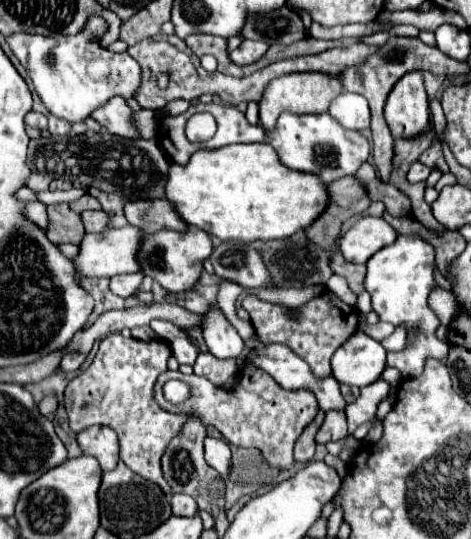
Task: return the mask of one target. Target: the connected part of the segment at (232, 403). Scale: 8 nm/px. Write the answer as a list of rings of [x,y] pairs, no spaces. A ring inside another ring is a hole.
[[[246,367],[240,371],[240,381],[236,383],[234,389],[224,391],[216,385],[212,385],[208,379],[202,379],[198,375],[182,375],[180,371],[166,371],[158,377],[156,387],[154,387],[156,401],[160,403],[162,409],[172,411],[172,413],[192,413],[194,417],[200,417],[206,425],[216,427],[224,439],[236,447],[254,447],[260,449],[266,461],[274,467],[288,469],[294,463],[292,449],[296,439],[302,435],[304,427],[312,423],[312,419],[318,413],[318,403],[314,393],[310,391],[286,391],[278,387],[278,383],[264,371]],[[168,379],[178,379],[184,383],[190,383],[192,397],[184,403],[172,405],[164,399],[162,387]]]

